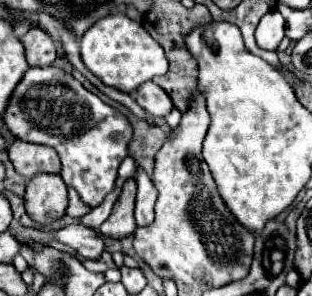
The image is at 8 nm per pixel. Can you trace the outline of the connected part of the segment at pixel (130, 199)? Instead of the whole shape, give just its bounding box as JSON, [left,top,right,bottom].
[100,178,136,238]

